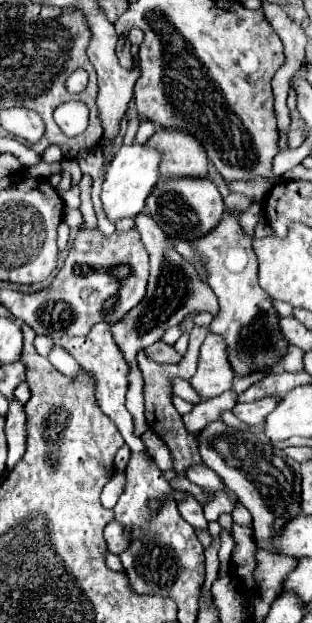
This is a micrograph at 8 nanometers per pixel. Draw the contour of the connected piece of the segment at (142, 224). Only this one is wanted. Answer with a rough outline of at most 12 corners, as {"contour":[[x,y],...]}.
{"contour":[[146,213],[136,229],[150,253],[148,293],[112,335],[128,359],[126,407],[148,429],[136,353],[190,311],[218,299]]}

